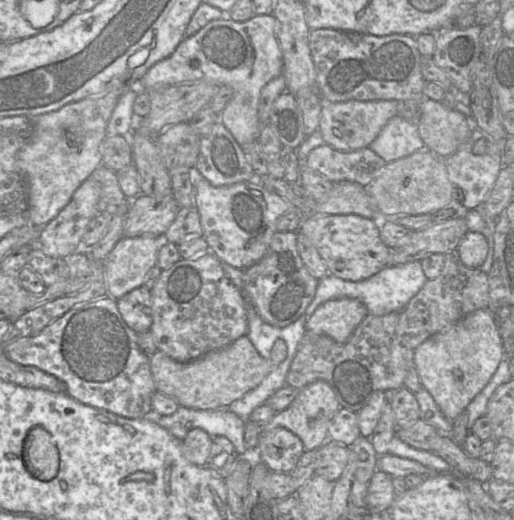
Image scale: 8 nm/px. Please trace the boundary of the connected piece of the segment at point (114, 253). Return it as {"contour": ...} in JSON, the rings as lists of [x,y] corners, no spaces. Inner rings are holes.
{"contour":[[[153,236],[122,237],[104,260],[106,296],[119,299],[144,284],[149,270],[156,265],[157,254],[163,238]]]}

